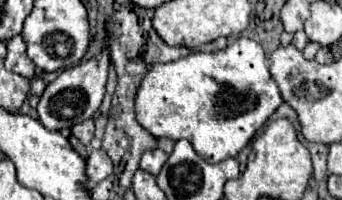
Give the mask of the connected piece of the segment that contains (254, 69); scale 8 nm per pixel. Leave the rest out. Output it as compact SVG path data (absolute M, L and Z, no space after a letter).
M238 37L232 45L214 53L198 51L180 57L178 61L152 65L136 93L136 119L156 139L188 139L194 145L194 151L200 153L206 161L220 163L226 157L236 157L254 137L254 133L268 121L268 117L280 107L280 103L282 95L268 71L264 49L252 39Z

